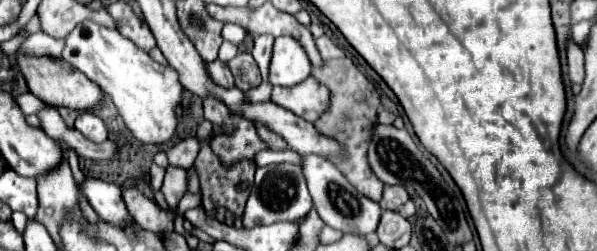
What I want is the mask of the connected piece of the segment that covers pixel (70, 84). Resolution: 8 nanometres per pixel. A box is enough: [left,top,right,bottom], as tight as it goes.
[16,55,104,111]

